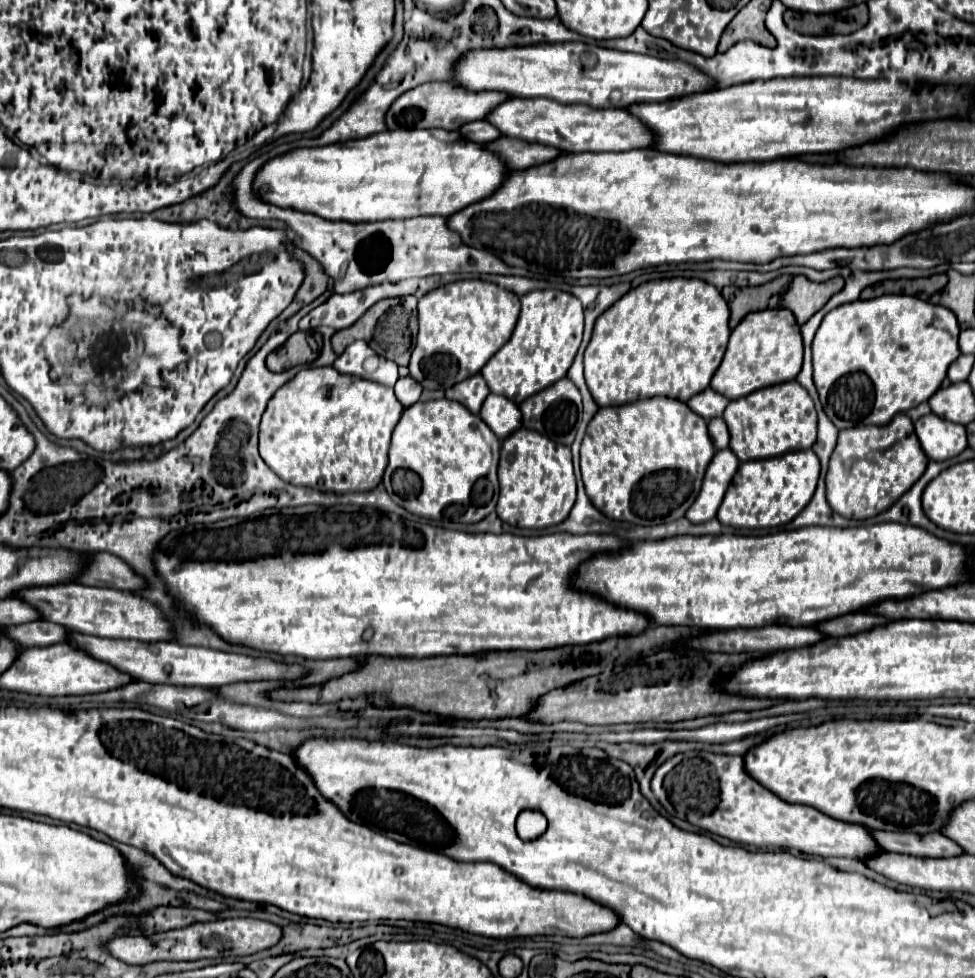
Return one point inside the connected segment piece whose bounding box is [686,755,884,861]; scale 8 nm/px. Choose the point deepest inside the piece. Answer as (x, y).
(747, 813)

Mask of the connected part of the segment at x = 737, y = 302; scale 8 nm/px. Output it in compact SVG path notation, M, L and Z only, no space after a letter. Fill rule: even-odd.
M774 279L760 287L726 287L722 295L730 305L730 329L734 329L740 319L752 311L760 311L768 307L768 299L782 291L780 279Z

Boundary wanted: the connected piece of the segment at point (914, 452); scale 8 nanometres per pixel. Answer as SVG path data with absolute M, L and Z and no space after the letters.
M900 413L884 427L866 425L844 429L830 457L826 497L832 509L848 519L868 519L892 507L924 473L928 457L914 433L912 421Z

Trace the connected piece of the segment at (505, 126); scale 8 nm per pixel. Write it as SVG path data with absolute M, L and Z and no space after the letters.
M508 97L504 103L496 105L488 113L488 123L514 139L524 139L530 143L552 145L560 151L580 153L580 151L630 151L644 149L652 145L652 135L638 119L628 115L624 109L594 109L590 105L564 105L552 99L520 99Z

